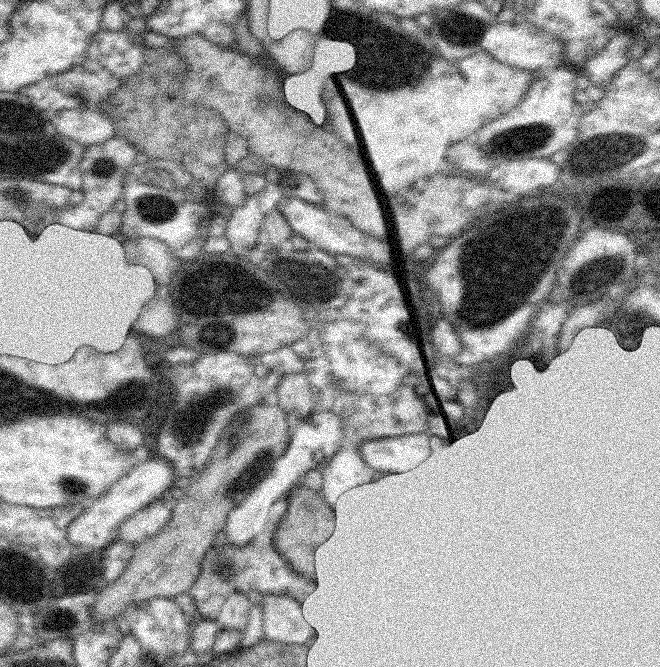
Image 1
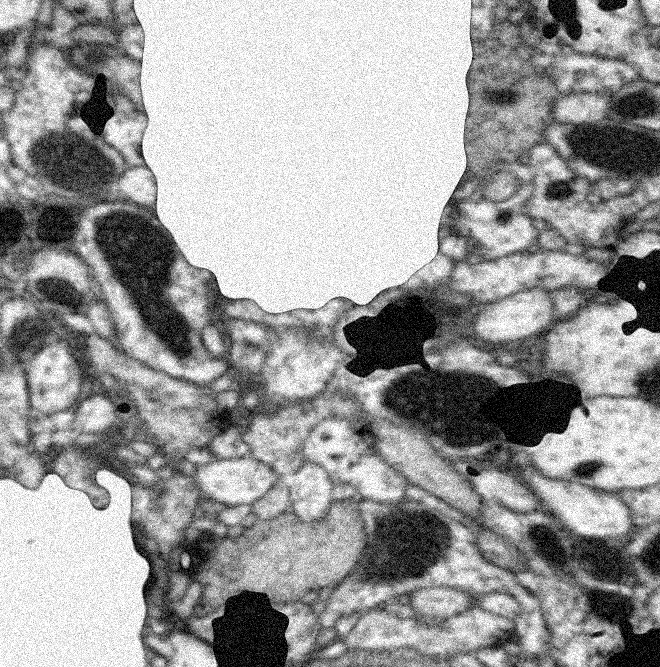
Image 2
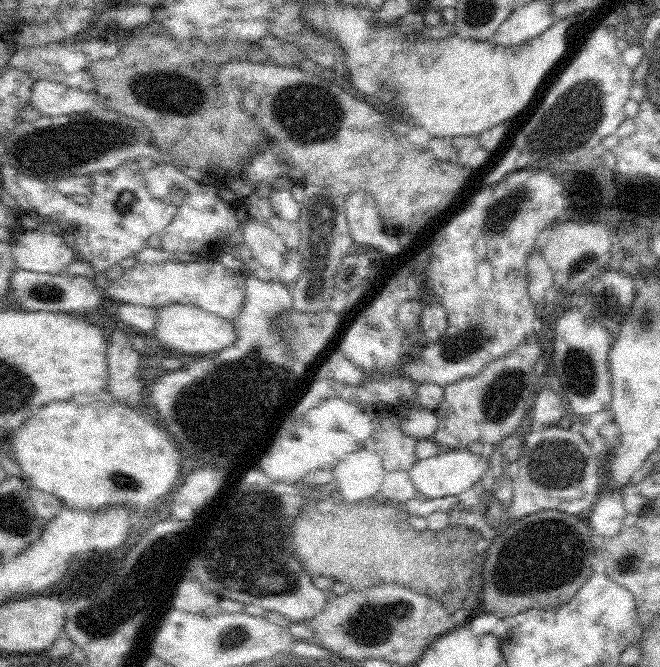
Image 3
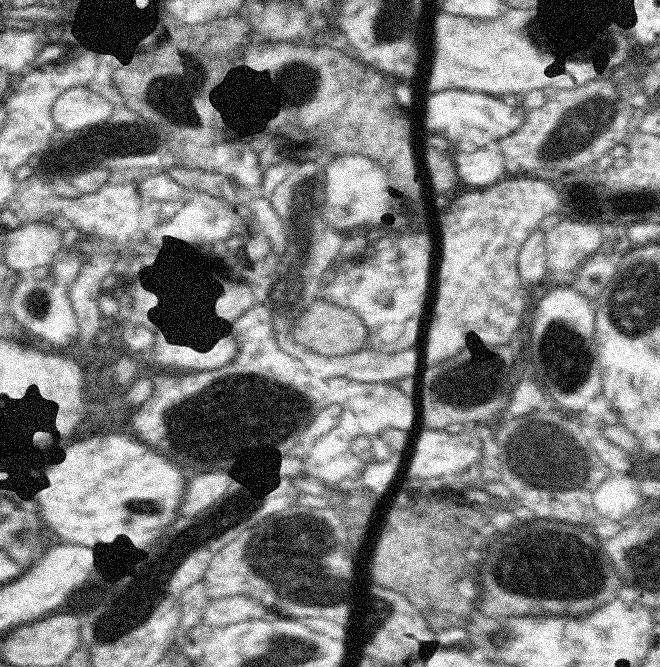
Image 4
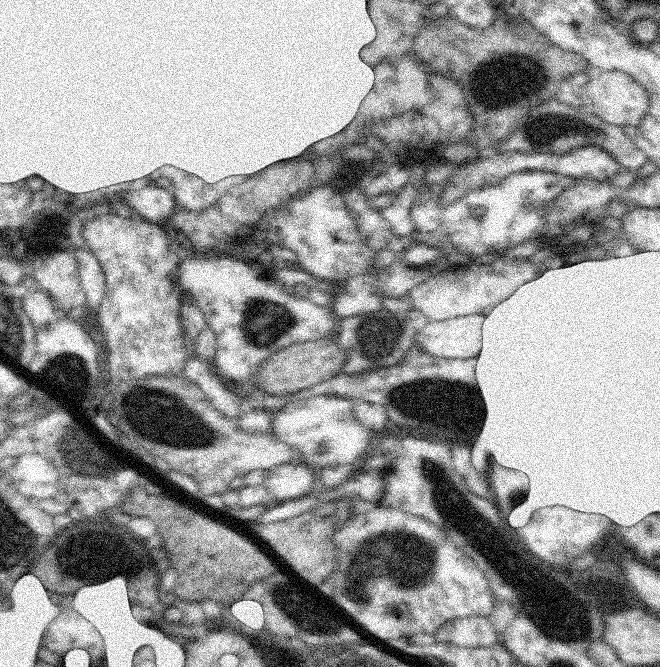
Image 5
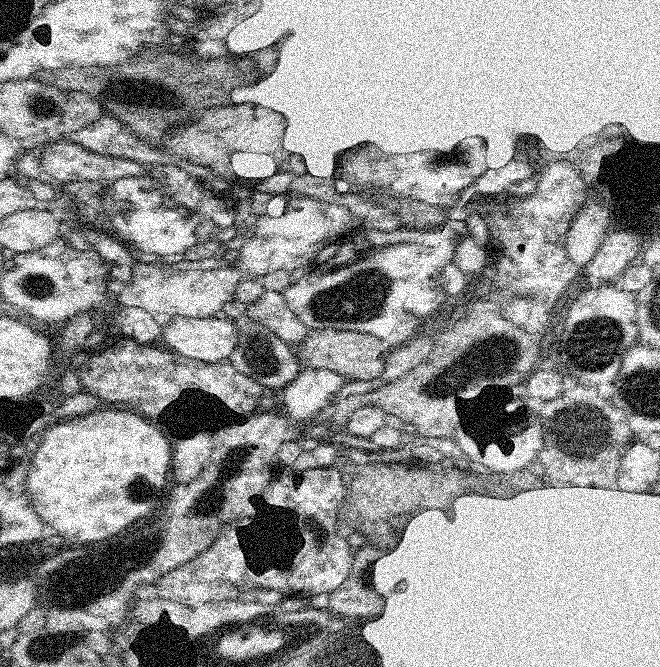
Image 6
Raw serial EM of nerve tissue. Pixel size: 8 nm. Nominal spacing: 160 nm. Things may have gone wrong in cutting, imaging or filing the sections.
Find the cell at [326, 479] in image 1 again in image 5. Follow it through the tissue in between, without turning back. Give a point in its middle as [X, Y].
[288, 482]

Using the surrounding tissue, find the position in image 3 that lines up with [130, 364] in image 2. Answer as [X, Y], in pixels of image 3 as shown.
[522, 355]

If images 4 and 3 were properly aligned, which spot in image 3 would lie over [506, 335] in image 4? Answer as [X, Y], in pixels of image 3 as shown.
[520, 344]

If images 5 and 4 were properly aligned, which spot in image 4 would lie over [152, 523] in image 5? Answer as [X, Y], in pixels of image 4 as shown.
[495, 526]

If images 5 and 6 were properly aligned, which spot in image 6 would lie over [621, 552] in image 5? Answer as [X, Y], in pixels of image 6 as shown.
[14, 525]

